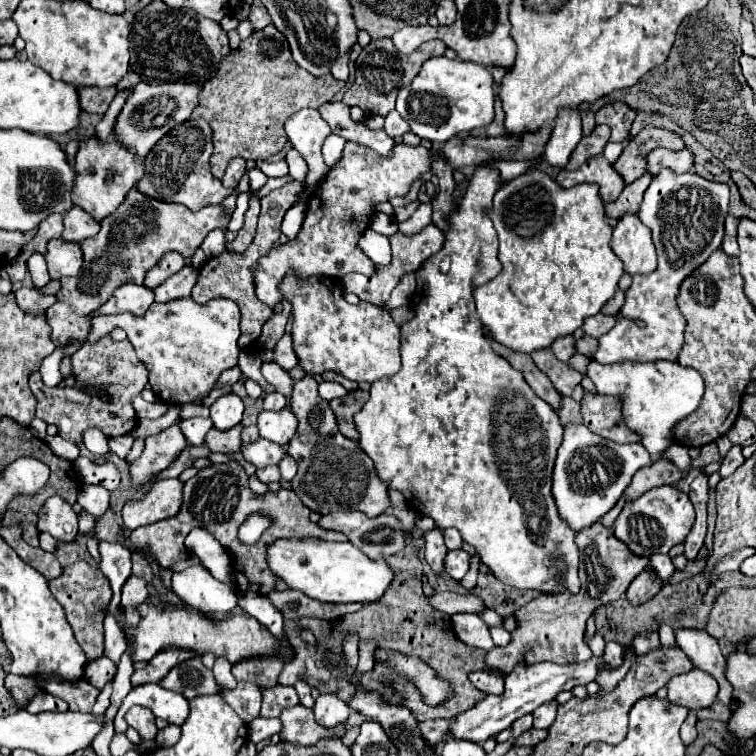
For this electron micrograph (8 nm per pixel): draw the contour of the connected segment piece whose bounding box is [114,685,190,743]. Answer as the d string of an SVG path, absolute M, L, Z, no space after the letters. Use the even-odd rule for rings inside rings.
M137 685L129 691L129 695L123 699L121 707L114 718L114 729L116 733L125 733L133 743L139 743L141 737L126 724L125 713L133 705L143 705L155 713L155 717L165 719L173 725L183 725L190 712L189 701L183 699L183 695L167 691L159 685Z

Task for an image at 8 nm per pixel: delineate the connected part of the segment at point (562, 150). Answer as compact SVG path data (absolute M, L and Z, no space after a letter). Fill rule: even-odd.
M561 109L561 113L555 119L555 129L553 135L547 143L547 149L543 157L553 165L553 167L565 167L575 145L581 139L581 117L579 111L575 109Z

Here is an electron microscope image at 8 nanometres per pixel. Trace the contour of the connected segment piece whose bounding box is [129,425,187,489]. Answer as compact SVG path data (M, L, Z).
M177 425L147 437L141 457L129 465L133 489L149 489L153 485L153 477L165 471L185 447L187 439Z

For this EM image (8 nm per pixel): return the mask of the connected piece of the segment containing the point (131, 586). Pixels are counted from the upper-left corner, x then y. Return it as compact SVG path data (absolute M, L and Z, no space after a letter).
M131 575L125 581L125 585L123 585L123 597L121 597L121 605L125 609L125 615L127 615L129 625L137 625L137 621L139 621L137 605L141 605L143 601L147 601L147 597L149 597L147 583L141 577Z

